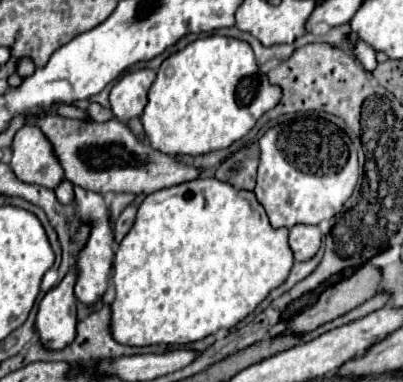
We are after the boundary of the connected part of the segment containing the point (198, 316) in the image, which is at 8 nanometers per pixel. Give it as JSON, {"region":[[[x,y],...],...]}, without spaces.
{"region":[[[197,178],[147,194],[139,204],[133,228],[119,244],[113,260],[117,294],[111,304],[113,338],[127,346],[171,346],[207,338],[221,328],[233,328],[251,314],[271,290],[287,280],[293,266],[287,234],[287,228],[273,228],[269,224],[253,192],[237,190],[217,178]]]}

